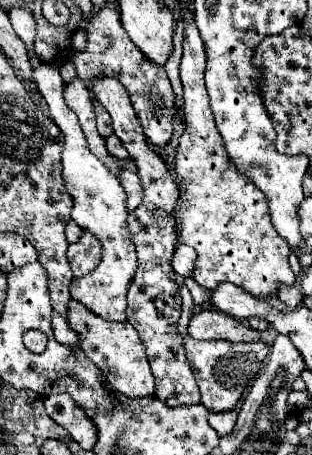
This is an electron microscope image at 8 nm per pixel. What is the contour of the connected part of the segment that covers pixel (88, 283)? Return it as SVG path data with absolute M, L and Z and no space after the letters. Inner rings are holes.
M42 63L40 67L34 69L34 79L38 83L38 91L42 93L42 97L46 99L46 103L50 107L50 115L52 115L54 123L64 133L62 177L64 177L68 193L74 199L72 219L82 229L88 229L90 233L94 233L100 239L100 243L104 245L104 257L102 257L100 265L92 273L72 279L72 285L70 285L72 299L80 301L82 305L86 305L92 313L96 313L102 319L126 321L126 291L128 291L128 285L136 271L136 251L134 251L132 237L130 237L128 225L126 225L128 211L124 205L124 189L122 189L118 177L96 155L90 153L76 113L72 113L72 109L68 109L68 105L64 103L64 97L62 97L64 83L60 77L60 69Z

